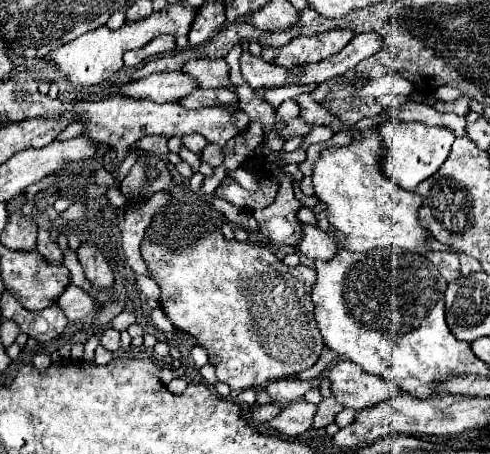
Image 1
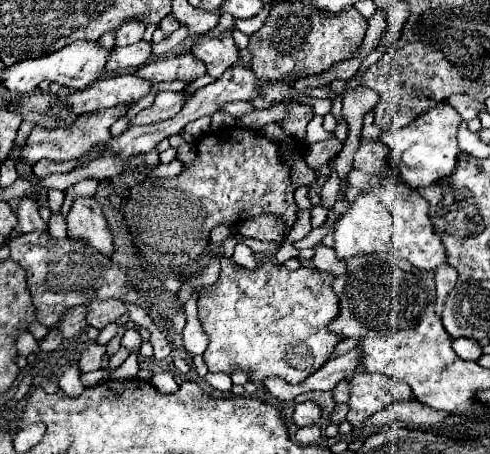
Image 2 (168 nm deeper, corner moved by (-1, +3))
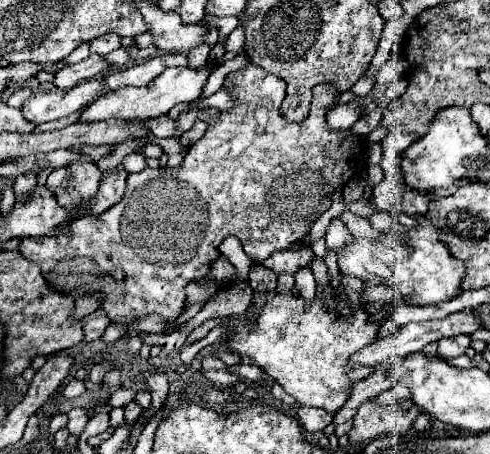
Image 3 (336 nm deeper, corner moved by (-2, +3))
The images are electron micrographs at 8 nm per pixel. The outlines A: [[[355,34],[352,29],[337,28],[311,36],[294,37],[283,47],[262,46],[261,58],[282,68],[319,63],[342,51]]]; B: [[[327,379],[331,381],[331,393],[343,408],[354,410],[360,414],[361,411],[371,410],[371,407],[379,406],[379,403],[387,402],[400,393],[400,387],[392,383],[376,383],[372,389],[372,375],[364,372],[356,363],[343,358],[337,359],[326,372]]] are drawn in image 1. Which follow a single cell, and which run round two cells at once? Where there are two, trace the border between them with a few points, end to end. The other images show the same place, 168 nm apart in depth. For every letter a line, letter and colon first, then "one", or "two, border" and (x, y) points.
A: one
B: one

